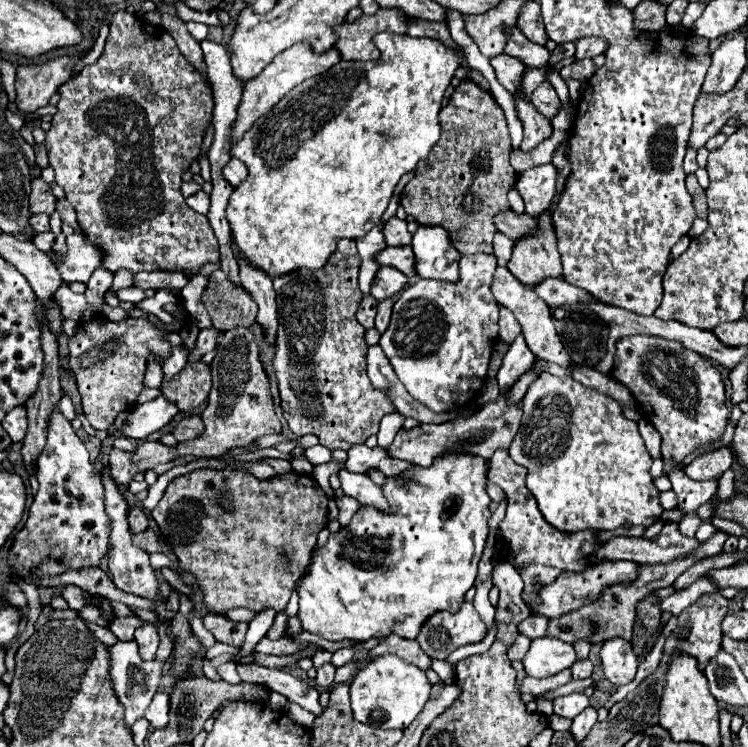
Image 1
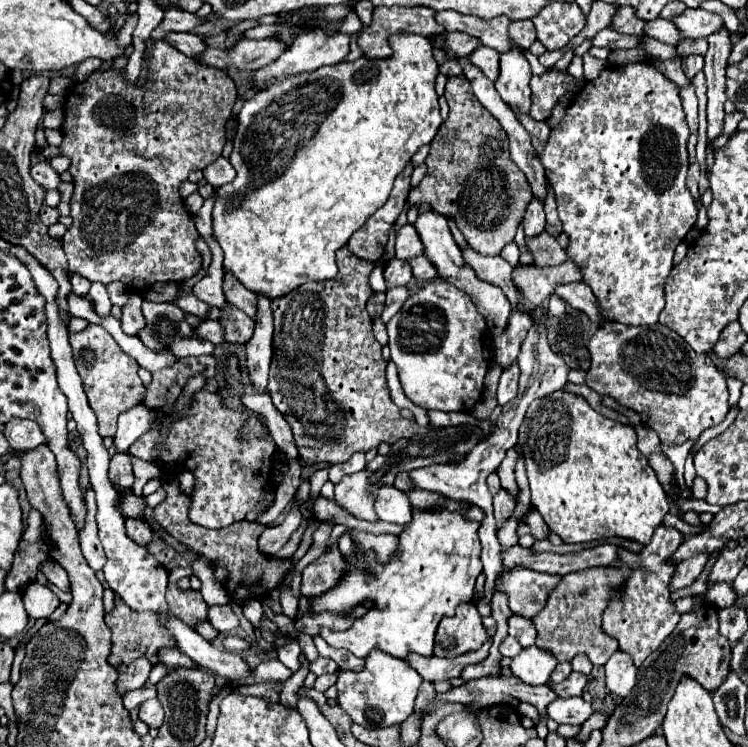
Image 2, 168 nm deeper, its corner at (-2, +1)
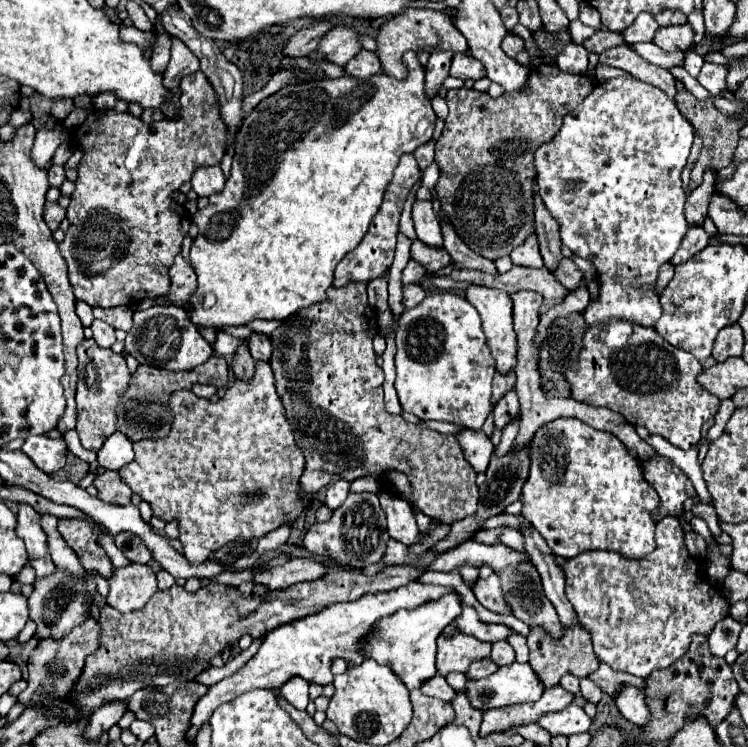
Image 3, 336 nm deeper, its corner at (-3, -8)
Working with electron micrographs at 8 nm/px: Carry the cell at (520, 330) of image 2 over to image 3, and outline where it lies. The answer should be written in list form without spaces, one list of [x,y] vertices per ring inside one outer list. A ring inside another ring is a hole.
[[[510,372],[508,376],[496,374],[494,382],[492,382],[492,404],[496,404],[508,390],[512,390],[514,384],[516,384],[516,374],[514,372]]]

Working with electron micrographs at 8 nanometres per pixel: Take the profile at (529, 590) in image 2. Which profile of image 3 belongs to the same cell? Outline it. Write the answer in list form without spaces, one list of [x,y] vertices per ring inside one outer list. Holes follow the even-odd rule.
[[[492,574],[490,578],[476,578],[476,582],[472,584],[472,592],[476,596],[476,600],[498,614],[508,614],[510,608],[504,602],[504,594],[500,588],[500,580],[496,578],[496,574]]]

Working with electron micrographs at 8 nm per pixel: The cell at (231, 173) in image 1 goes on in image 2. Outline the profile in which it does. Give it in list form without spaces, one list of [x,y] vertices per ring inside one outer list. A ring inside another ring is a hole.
[[[219,157],[209,167],[205,167],[203,175],[205,175],[207,183],[211,183],[213,187],[221,187],[221,185],[231,183],[235,179],[235,171],[233,171],[229,159],[225,159],[225,157]]]

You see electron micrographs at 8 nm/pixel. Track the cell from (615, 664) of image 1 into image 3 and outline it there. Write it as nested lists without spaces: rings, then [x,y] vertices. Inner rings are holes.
[[[624,686],[620,690],[620,694],[616,696],[616,706],[622,712],[622,716],[626,720],[630,720],[632,724],[636,724],[636,726],[648,724],[650,712],[648,712],[648,706],[644,702],[642,690],[638,690],[634,686]]]

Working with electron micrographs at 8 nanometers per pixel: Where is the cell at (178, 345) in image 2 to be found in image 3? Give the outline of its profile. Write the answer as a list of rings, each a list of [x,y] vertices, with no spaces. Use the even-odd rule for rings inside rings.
[[[152,306],[148,310],[138,310],[132,316],[134,326],[124,340],[124,352],[134,356],[138,364],[150,364],[160,370],[192,370],[204,364],[212,356],[212,346],[202,338],[202,334],[192,326],[188,314],[180,306]]]

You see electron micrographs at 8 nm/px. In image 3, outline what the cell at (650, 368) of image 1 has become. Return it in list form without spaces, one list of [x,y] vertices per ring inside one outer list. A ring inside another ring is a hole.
[[[604,324],[588,326],[588,330],[584,332],[584,338],[582,338],[584,346],[580,350],[578,362],[564,370],[564,378],[570,384],[570,392],[572,392],[570,396],[574,400],[590,404],[590,406],[612,408],[618,414],[622,414],[630,424],[643,426],[650,434],[658,434],[658,436],[666,438],[676,448],[688,450],[694,444],[698,444],[702,424],[708,418],[714,418],[714,414],[718,412],[718,406],[720,406],[720,400],[716,396],[708,394],[696,382],[696,376],[702,372],[700,362],[692,354],[668,344],[654,328],[644,328],[644,326],[632,324],[630,336],[614,348],[608,344],[606,336],[608,336],[608,326],[604,326]]]

